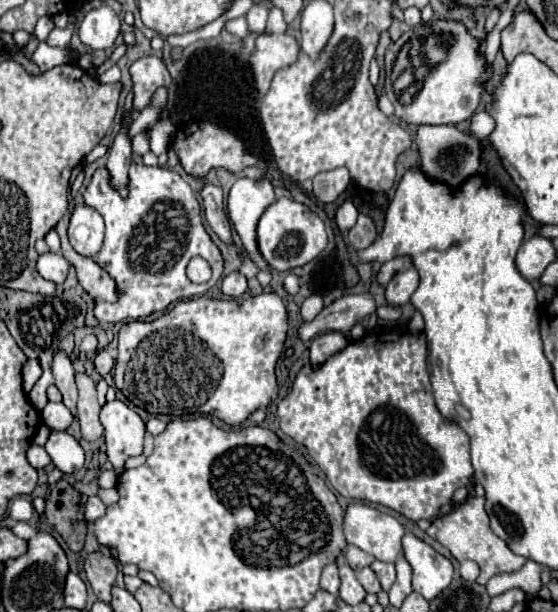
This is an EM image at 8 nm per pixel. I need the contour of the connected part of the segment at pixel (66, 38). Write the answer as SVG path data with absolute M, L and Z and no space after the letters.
M74 20L68 22L66 28L54 28L48 36L48 44L50 46L60 46L60 48L66 48L70 44L70 38L72 38L72 32L74 32Z

